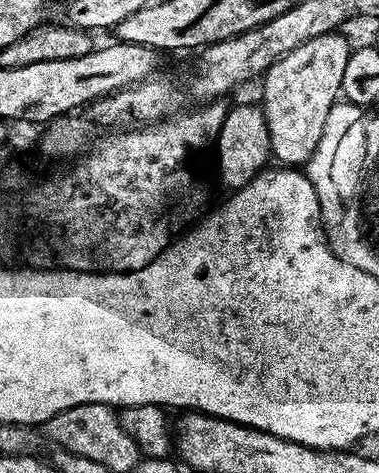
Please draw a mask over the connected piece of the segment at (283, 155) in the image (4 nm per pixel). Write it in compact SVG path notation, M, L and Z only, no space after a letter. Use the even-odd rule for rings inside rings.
M330 32L297 46L284 57L278 58L262 76L262 100L260 103L269 131L271 156L281 165L291 169L305 166L315 156L323 133L327 131L328 113L341 96L345 66L352 50L351 43L341 32Z

